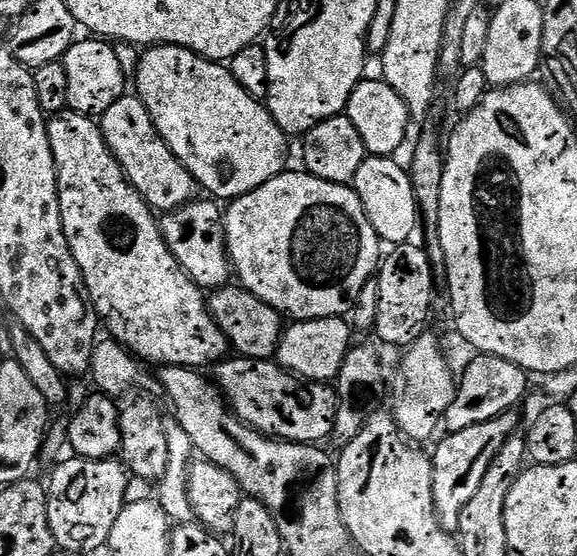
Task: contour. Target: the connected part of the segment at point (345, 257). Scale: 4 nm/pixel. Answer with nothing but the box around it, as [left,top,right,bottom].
[223,171,381,321]

